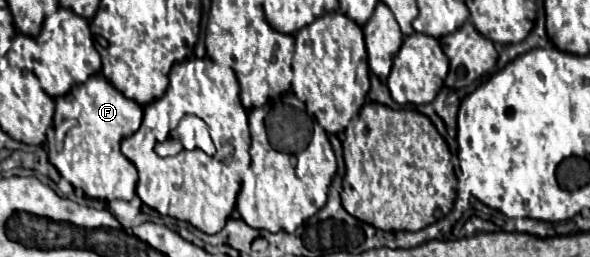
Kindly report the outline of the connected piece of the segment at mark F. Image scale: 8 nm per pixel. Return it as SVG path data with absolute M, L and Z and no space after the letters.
M94 74L88 78L88 82L74 86L68 94L56 98L56 112L54 120L62 118L76 118L78 126L74 126L66 138L64 138L64 150L60 152L50 151L48 153L49 161L60 172L60 175L74 188L80 188L86 196L112 202L112 200L132 200L136 196L136 182L138 182L138 170L136 166L120 152L120 142L124 136L130 136L136 132L136 128L141 125L144 115L144 108L130 98L124 98L104 76Z

